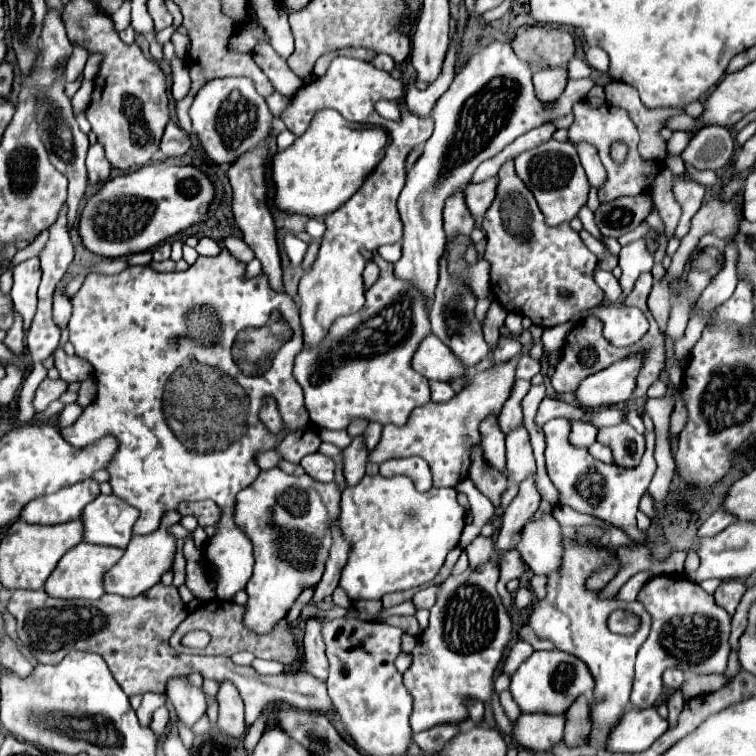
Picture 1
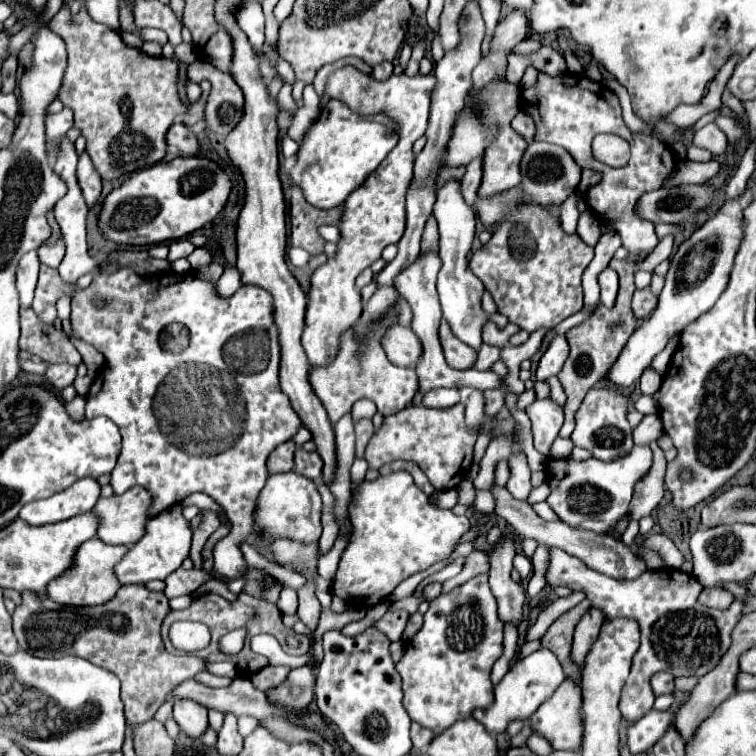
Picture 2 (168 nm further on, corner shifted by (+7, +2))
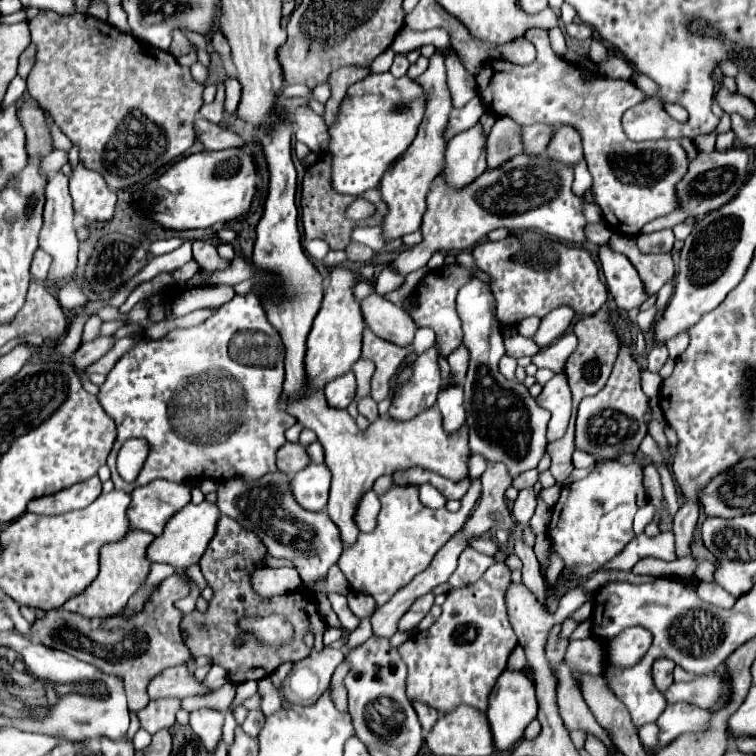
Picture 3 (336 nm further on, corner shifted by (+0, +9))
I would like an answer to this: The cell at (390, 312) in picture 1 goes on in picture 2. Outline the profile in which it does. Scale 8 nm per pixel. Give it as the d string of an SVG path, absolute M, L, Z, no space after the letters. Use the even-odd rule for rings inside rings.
M393 306L393 310L389 310L389 314L381 318L381 326L373 330L373 334L365 334L361 342L357 340L355 326L345 330L345 334L341 334L341 348L337 350L337 358L333 358L329 366L309 368L311 388L325 406L331 424L335 424L341 416L345 416L351 410L351 406L361 398L373 400L377 404L377 412L383 416L397 414L399 410L413 404L413 398L419 392L415 370L397 368L395 364L391 364L381 346L381 338L385 336L385 330L389 330L391 324L397 324L397 306Z

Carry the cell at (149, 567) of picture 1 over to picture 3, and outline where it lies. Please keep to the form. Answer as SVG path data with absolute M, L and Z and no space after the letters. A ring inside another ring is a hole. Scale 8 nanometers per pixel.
M204 499L200 505L194 503L186 505L166 523L164 533L156 537L154 543L148 547L148 559L154 563L170 563L176 569L186 569L190 565L196 565L204 555L208 543L212 541L212 535L216 535L218 519L220 519L220 509L216 503Z

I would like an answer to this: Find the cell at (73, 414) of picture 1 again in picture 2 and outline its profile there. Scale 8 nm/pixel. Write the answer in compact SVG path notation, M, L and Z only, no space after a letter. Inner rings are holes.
M75 396L71 402L65 402L65 410L69 410L69 416L73 416L75 420L85 418L85 398L83 396Z

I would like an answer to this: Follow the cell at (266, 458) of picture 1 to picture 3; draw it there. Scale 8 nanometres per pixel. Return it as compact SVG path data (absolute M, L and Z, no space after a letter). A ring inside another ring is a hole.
M286 443L282 449L276 453L276 465L280 471L294 475L296 471L304 469L310 463L306 449L300 443Z

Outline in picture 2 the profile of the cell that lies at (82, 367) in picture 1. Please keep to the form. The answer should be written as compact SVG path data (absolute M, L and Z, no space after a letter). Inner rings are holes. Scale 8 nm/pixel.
M31 308L21 310L19 348L39 356L47 364L81 364L81 354L75 350L69 336L53 326L45 326Z

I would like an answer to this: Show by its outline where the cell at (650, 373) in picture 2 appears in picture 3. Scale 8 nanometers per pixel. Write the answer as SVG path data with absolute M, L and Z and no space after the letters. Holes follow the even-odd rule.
M658 343L656 347L652 347L652 351L648 355L648 369L650 371L660 371L662 365L666 363L666 359L668 359L668 349L666 349L664 343Z

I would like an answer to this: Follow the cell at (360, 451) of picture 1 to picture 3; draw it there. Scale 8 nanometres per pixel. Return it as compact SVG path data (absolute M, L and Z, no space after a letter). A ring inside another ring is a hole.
M366 395L366 399L360 399L360 405L358 405L358 413L362 413L364 417L368 417L368 421L376 421L378 419L378 409L376 409L376 401Z

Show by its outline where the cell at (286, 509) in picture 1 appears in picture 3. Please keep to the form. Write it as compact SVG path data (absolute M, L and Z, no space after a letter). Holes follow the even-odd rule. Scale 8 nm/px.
M310 463L306 469L298 471L292 479L292 493L296 501L308 511L322 511L328 501L330 491L330 471L324 463Z

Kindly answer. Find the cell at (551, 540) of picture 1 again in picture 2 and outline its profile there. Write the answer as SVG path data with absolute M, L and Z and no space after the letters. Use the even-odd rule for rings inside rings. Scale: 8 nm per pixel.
M549 546L549 566L547 566L549 586L567 586L571 590L585 590L591 606L597 606L605 612L607 618L635 618L641 628L641 646L633 656L630 676L628 676L619 710L627 722L635 722L645 716L653 702L655 694L649 684L651 676L659 670L671 672L673 676L697 676L701 678L707 672L693 670L713 670L721 656L731 644L731 630L741 618L743 602L735 600L727 610L713 610L699 604L699 594L703 586L693 578L673 568L647 570L641 578L635 580L615 580L599 572L589 570L581 560L569 556L563 550Z

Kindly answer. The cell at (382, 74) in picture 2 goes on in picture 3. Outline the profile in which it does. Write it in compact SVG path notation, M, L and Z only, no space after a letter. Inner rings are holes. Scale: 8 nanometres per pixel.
M396 55L396 57L394 57L394 65L390 67L390 73L392 73L394 77L402 77L402 75L406 75L408 67L410 67L410 63L408 63L406 55Z

